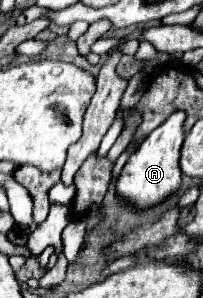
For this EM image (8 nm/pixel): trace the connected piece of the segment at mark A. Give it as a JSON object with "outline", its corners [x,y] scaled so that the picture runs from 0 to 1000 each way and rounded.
{"outline":[[[892,369],[852,376],[823,396],[823,409],[803,409],[783,430],[744,443],[744,456],[714,463],[714,477],[675,497],[675,510],[635,530],[635,544],[596,570],[596,591],[576,604],[586,658],[606,658],[626,678],[645,678],[675,698],[734,698],[882,638],[892,617],[882,510],[911,463],[901,409],[911,409],[911,376]]]}

